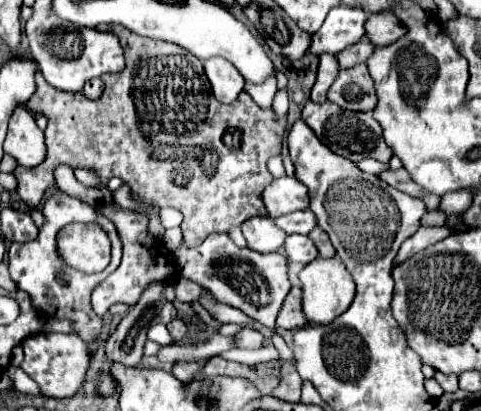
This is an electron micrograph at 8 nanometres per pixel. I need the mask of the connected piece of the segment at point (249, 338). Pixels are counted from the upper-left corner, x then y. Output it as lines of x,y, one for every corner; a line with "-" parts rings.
241,328
239,332
233,334
233,340
237,348
261,348
263,336
251,328

